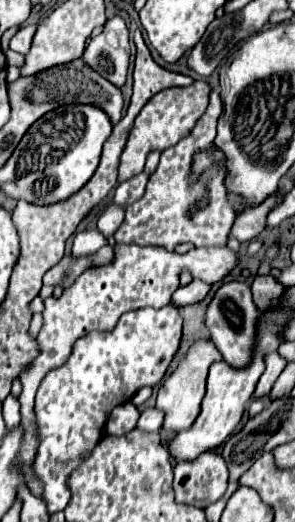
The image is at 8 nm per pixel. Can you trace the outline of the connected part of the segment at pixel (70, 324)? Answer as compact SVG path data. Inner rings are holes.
M116 246L116 258L110 264L94 266L86 272L82 272L76 282L62 292L62 296L48 296L44 298L44 324L36 338L40 346L38 358L30 366L26 366L20 374L22 382L22 424L26 428L26 438L22 444L22 470L24 474L30 474L30 462L36 454L36 440L34 440L34 396L42 382L42 378L54 368L62 366L68 358L72 344L92 332L92 330L112 330L118 322L118 318L128 310L138 308L162 308L170 302L170 296L180 286L178 278L182 270L188 270L194 280L202 280L206 284L214 284L222 280L234 266L238 258L236 252L232 252L228 246L222 248L192 248L186 254L178 254L172 250L166 250L162 246Z

